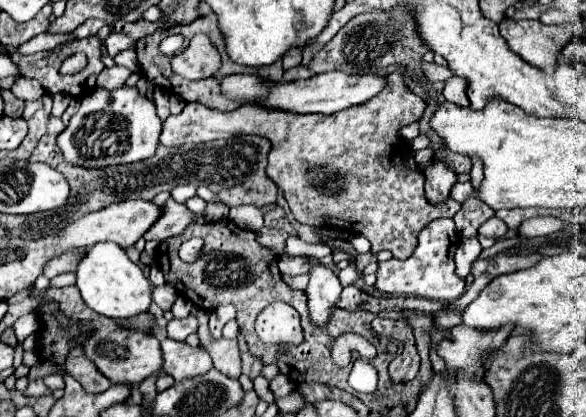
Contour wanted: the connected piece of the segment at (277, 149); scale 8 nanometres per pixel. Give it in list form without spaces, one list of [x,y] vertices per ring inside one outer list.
[[[389,74],[387,80],[389,88],[379,92],[373,100],[335,114],[289,114],[259,106],[241,106],[233,112],[221,112],[199,102],[189,102],[181,114],[169,116],[163,122],[161,144],[183,146],[187,142],[211,142],[239,134],[263,134],[273,144],[269,152],[267,176],[283,190],[285,200],[289,202],[289,208],[299,222],[313,226],[333,226],[353,234],[363,234],[371,242],[373,252],[391,250],[393,258],[409,258],[417,248],[419,232],[435,218],[453,218],[461,204],[449,198],[441,206],[431,206],[423,194],[425,176],[405,168],[411,150],[409,142],[401,140],[397,132],[401,126],[411,124],[421,116],[425,102],[421,96],[407,88],[403,74]]]

